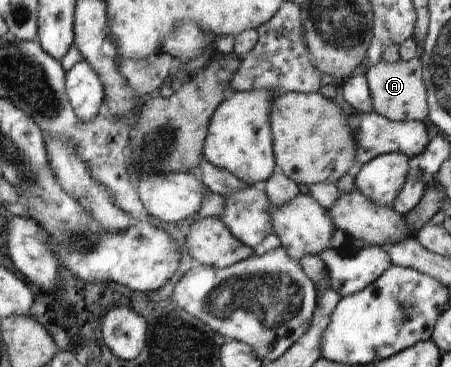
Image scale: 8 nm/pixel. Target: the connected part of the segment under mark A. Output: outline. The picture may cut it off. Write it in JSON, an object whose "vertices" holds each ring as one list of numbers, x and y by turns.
{"vertices":[[420,58,395,62,380,60,378,63,363,69,372,96,375,112,389,120,405,122,429,119,427,89,423,80,423,67]]}

